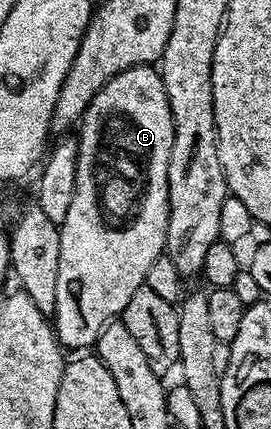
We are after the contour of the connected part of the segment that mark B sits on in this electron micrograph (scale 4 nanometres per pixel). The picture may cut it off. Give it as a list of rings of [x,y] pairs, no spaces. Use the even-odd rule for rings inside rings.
[[[154,65],[134,66],[109,80],[93,96],[93,100],[85,108],[83,119],[77,127],[77,141],[79,155],[77,156],[77,172],[73,200],[69,204],[69,212],[65,212],[65,220],[59,226],[59,239],[61,240],[61,260],[57,272],[57,304],[53,315],[53,329],[60,346],[71,352],[83,352],[94,347],[99,334],[106,328],[107,323],[116,321],[122,315],[125,304],[144,286],[150,266],[164,253],[167,245],[167,221],[169,220],[169,152],[173,148],[173,116],[169,108],[169,96],[165,96],[163,75]]]

